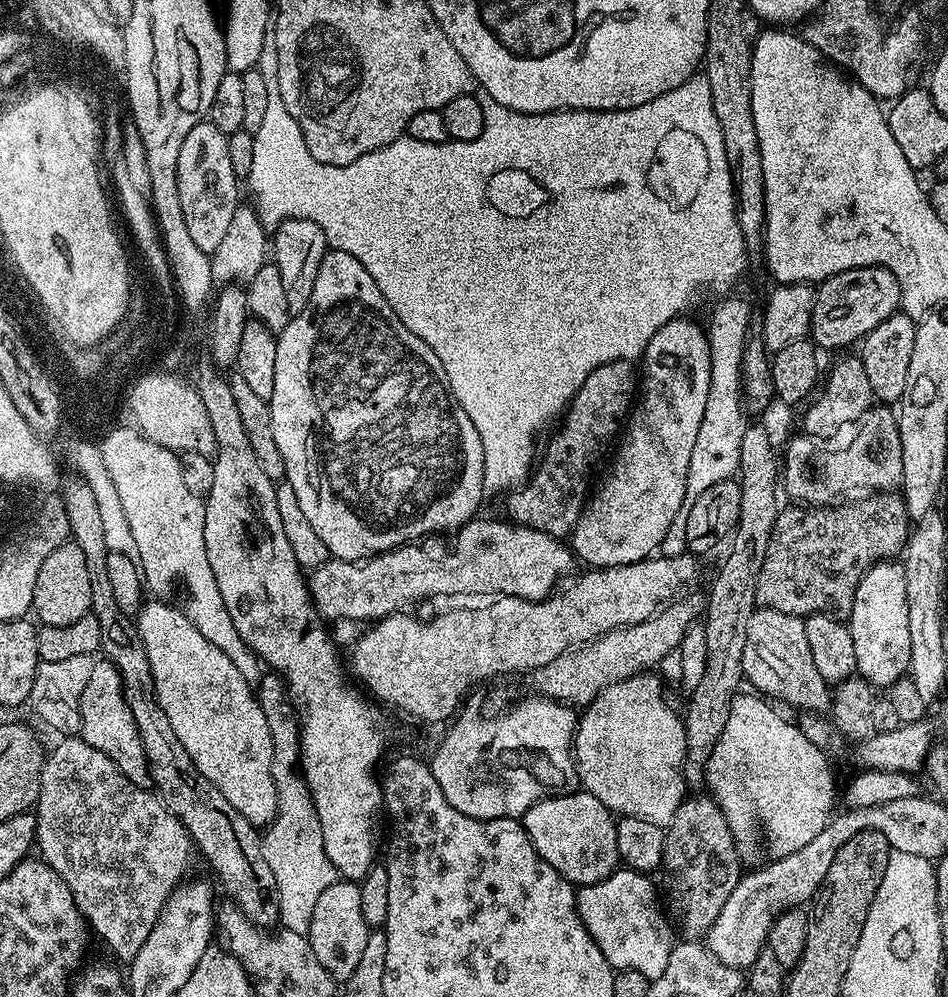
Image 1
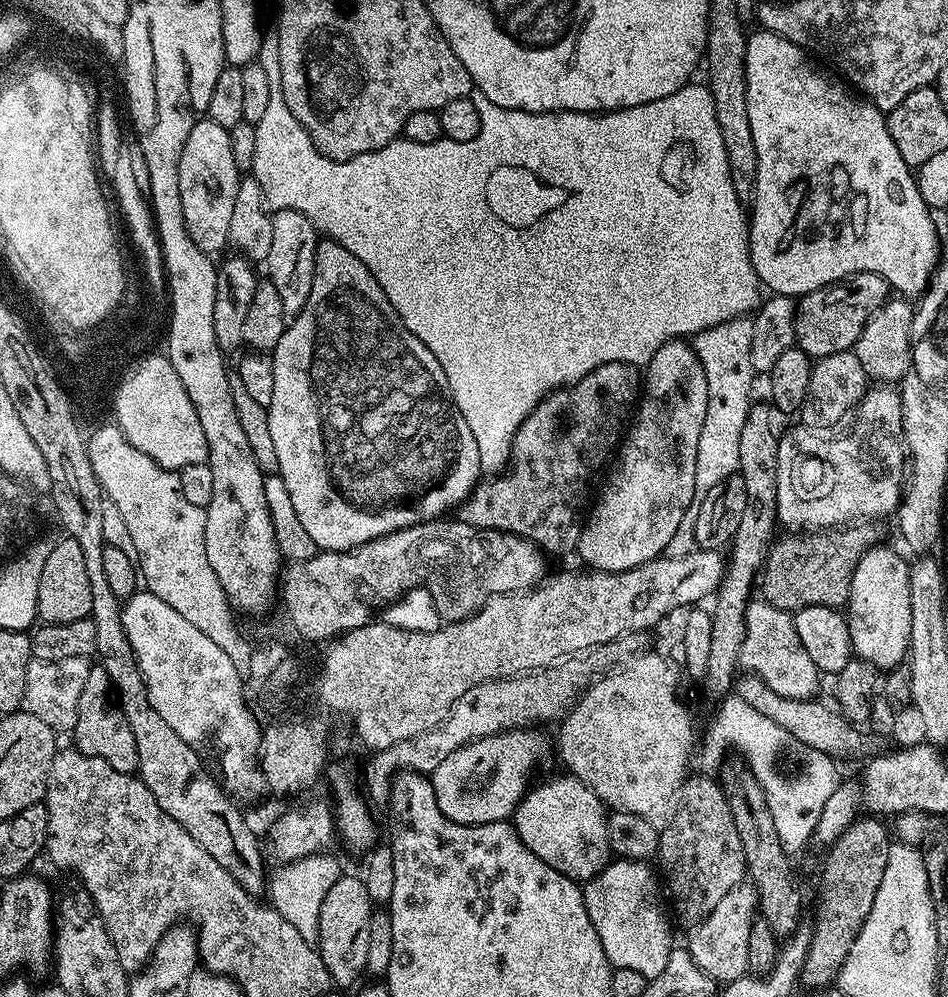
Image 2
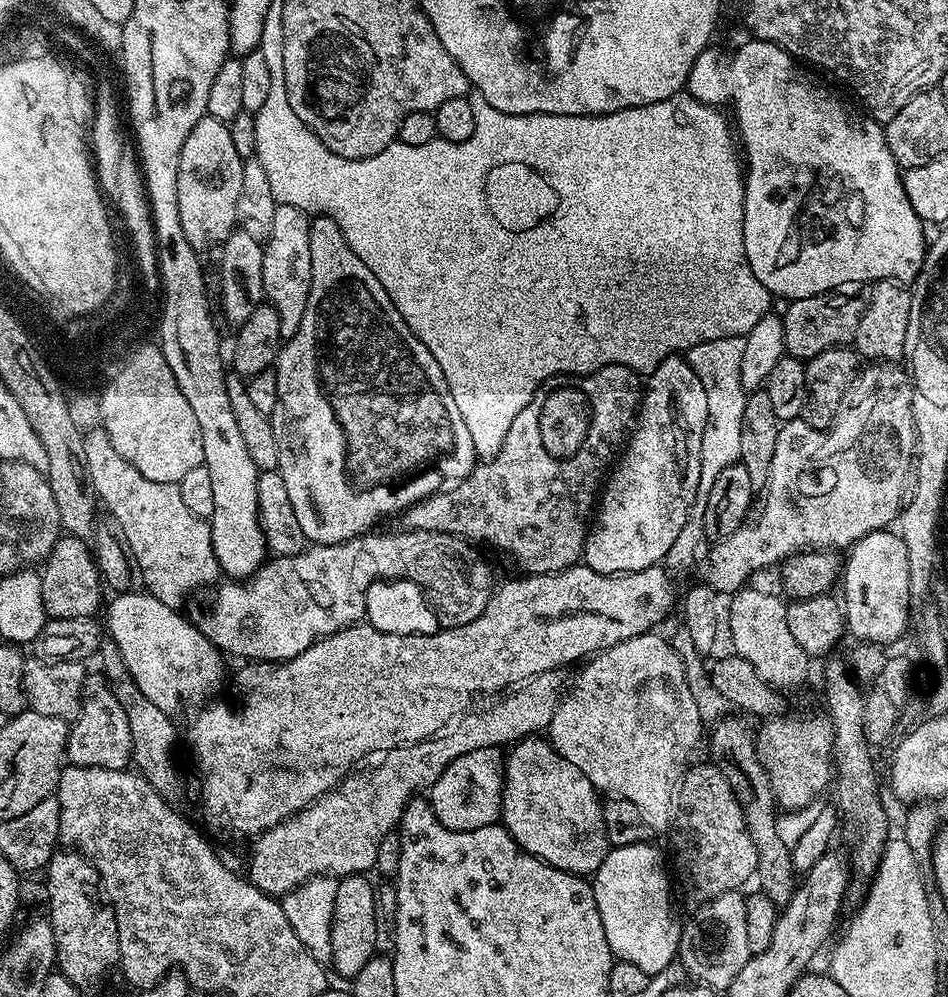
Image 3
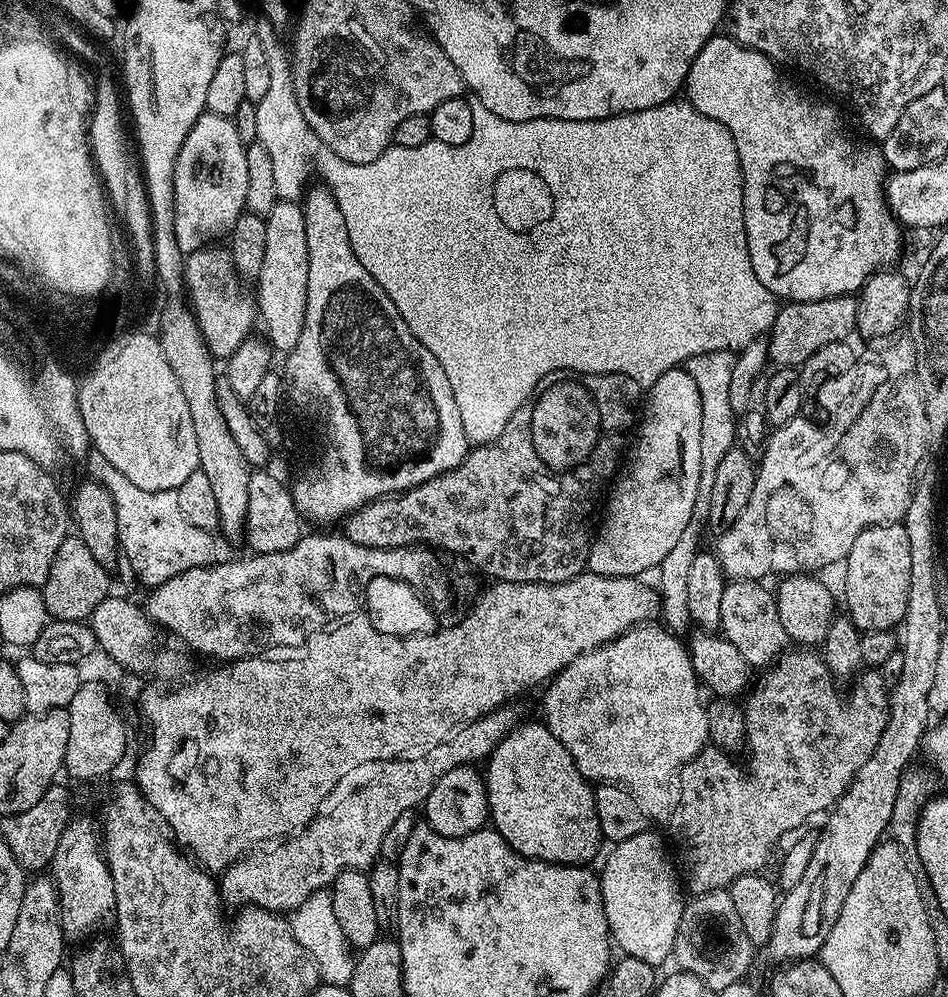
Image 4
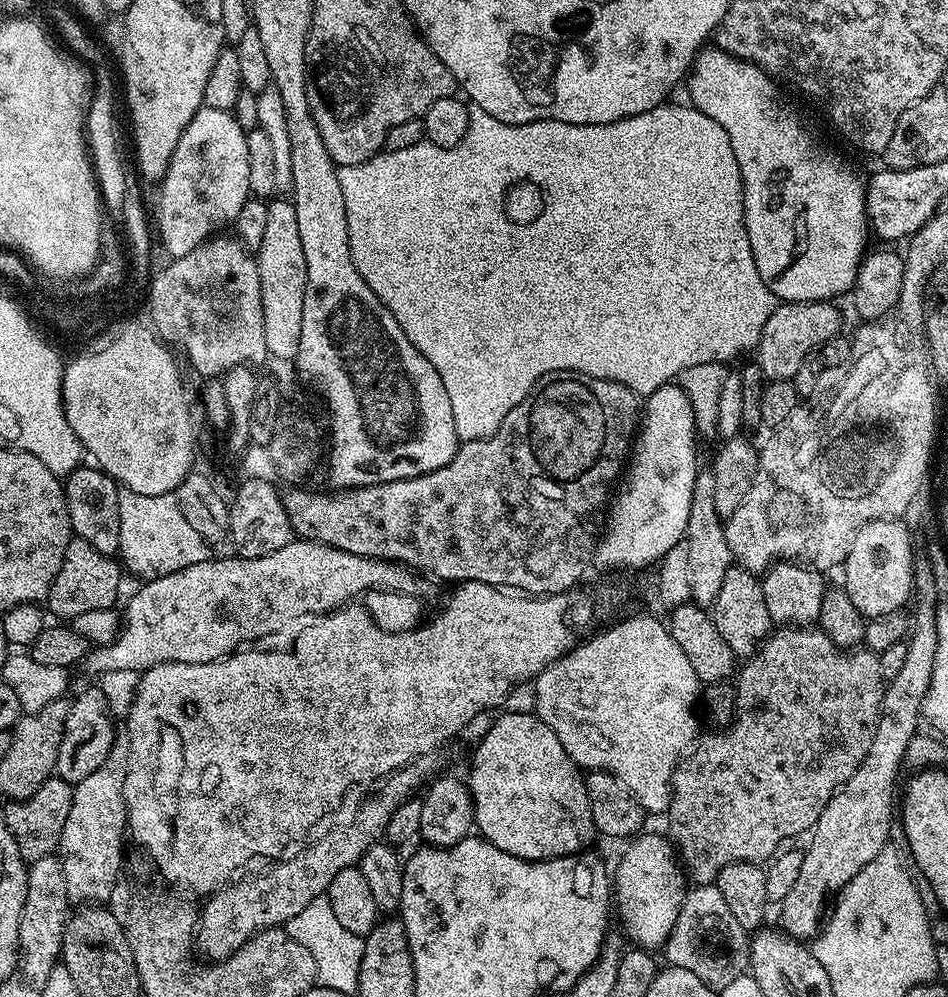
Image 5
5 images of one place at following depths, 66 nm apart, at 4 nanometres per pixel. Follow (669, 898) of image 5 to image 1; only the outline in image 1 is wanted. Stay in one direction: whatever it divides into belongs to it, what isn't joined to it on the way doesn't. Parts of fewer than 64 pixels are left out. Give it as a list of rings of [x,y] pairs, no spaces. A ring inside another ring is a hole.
[[[621,867],[602,882],[597,884],[585,884],[577,891],[576,909],[598,950],[606,958],[606,962],[613,968],[633,968],[638,974],[646,974],[646,978],[652,981],[666,970],[666,962],[670,962],[670,954],[674,943],[674,928],[662,907],[658,888],[651,884],[649,877],[642,872],[635,872],[633,868]]]

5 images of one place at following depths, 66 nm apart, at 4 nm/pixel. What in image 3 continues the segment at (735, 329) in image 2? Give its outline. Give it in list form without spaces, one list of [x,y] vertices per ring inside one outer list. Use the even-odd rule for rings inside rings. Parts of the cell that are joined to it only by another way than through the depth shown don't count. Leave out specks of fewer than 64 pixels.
[[[744,337],[714,338],[710,342],[698,342],[698,346],[689,348],[686,359],[690,370],[698,374],[702,382],[702,390],[706,392],[706,426],[702,430],[702,454],[698,470],[698,490],[694,494],[694,502],[690,506],[690,514],[686,514],[686,522],[678,538],[674,538],[670,550],[666,550],[662,564],[669,573],[677,574],[688,568],[696,560],[696,551],[700,543],[705,543],[704,515],[706,514],[706,498],[710,498],[710,490],[717,480],[718,474],[726,470],[726,466],[737,463],[742,450],[742,410],[746,399],[746,391],[742,386],[741,361]]]

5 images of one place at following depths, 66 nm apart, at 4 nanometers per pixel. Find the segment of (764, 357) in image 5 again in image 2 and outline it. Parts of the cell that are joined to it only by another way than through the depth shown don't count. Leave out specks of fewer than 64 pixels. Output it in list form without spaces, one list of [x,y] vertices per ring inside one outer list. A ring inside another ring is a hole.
[[[863,272],[799,297],[796,304],[795,347],[819,358],[855,349],[866,322],[890,298],[888,283],[878,274]]]

